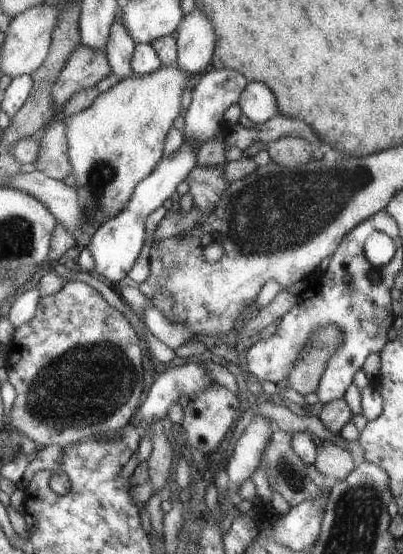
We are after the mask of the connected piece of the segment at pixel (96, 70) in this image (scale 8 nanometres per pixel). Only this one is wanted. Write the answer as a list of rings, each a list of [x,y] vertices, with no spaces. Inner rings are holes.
[[[80,45],[70,56],[61,75],[58,76],[57,83],[54,84],[53,91],[50,92],[52,109],[64,106],[76,92],[94,88],[111,72],[109,58],[105,52]]]

